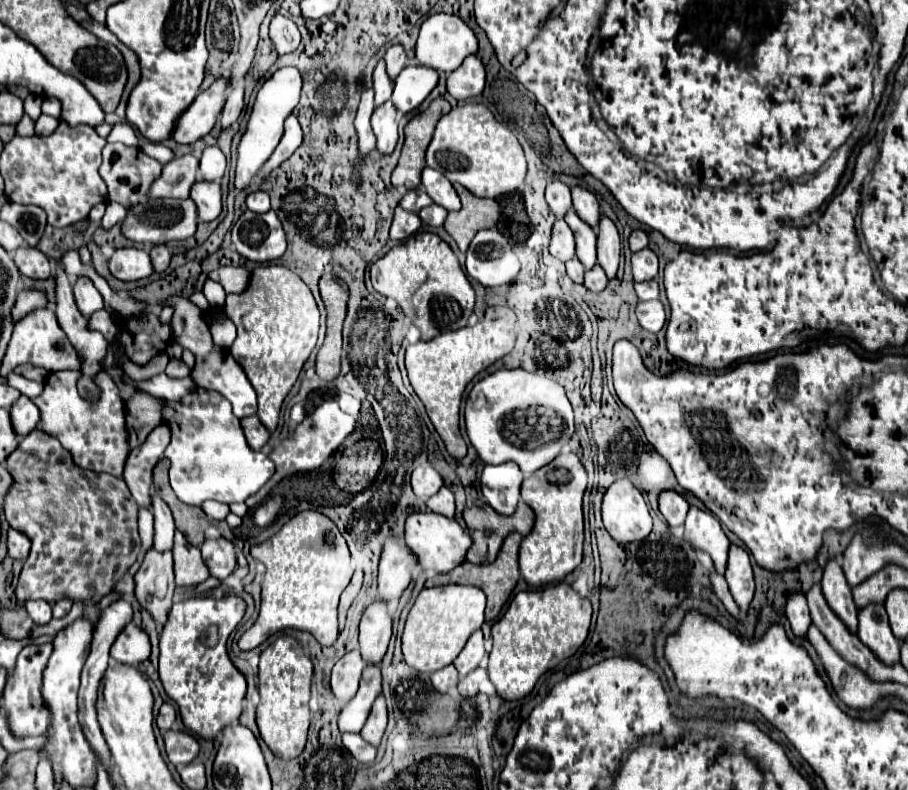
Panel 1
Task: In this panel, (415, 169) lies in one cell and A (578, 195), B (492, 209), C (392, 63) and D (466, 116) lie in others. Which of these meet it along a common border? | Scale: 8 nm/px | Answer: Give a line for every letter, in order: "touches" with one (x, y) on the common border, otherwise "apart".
A: apart
B: apart
C: apart
D: touches (432, 136)

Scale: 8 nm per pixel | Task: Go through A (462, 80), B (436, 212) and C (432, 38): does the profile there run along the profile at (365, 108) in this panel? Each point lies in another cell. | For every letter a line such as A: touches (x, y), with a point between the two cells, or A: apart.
A: apart
B: apart
C: apart

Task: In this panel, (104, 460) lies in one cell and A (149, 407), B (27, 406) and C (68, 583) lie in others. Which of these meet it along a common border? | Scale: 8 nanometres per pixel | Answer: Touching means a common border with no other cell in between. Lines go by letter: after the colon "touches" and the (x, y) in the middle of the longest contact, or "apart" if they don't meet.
A: touches (125, 428)
B: touches (38, 410)
C: touches (71, 456)

